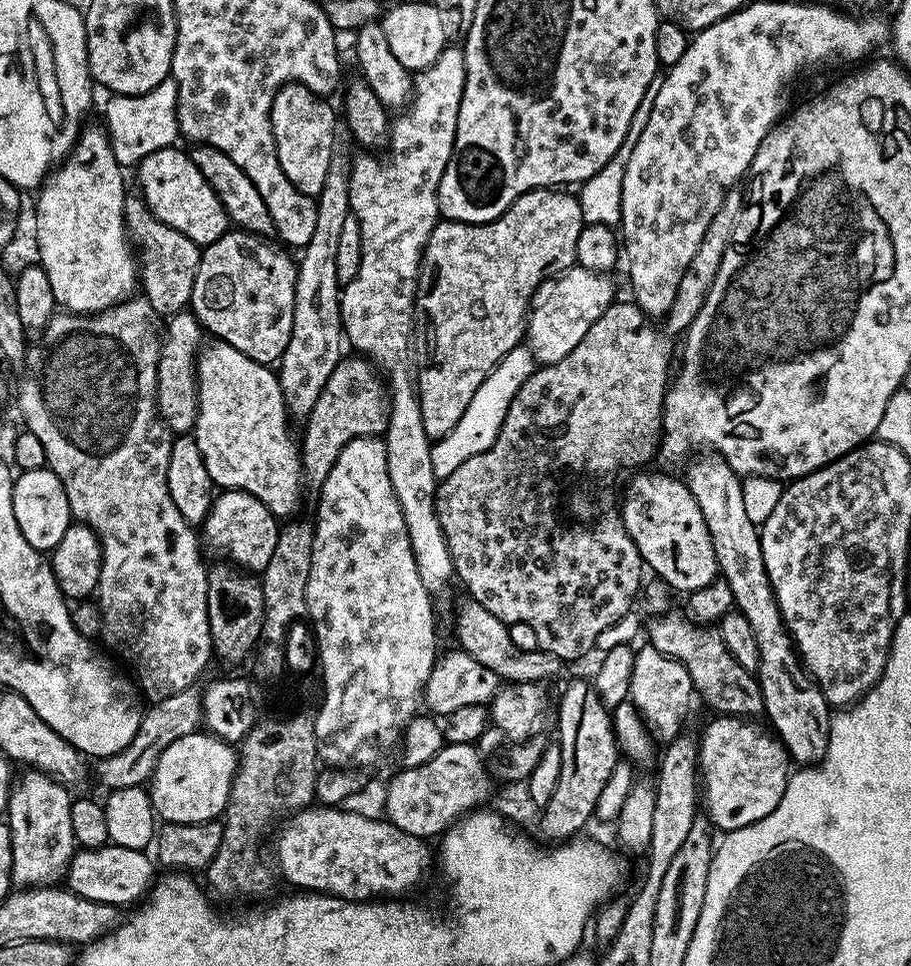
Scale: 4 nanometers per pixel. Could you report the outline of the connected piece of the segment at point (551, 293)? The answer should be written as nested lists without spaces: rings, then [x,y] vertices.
[[[573,266],[559,276],[543,280],[532,296],[532,306],[526,321],[526,347],[532,357],[541,365],[553,364],[586,335],[586,330],[602,318],[602,314],[617,299],[616,288],[612,285],[611,275],[593,272],[591,268]]]

